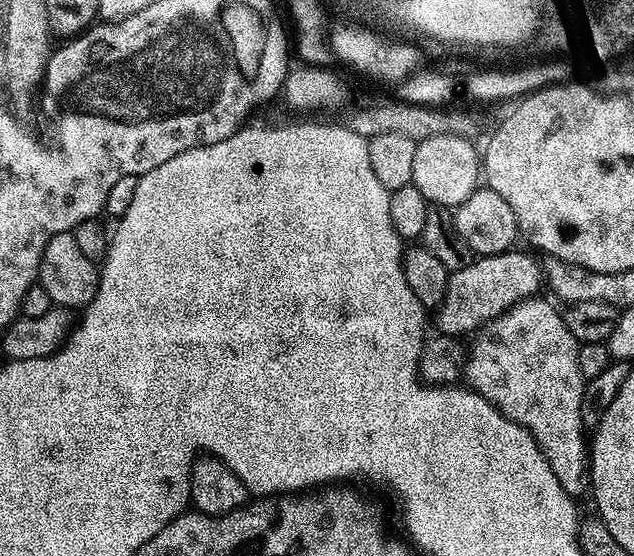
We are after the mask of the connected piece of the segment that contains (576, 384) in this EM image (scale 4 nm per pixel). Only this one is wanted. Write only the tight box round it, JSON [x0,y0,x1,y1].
[467,296,587,500]

